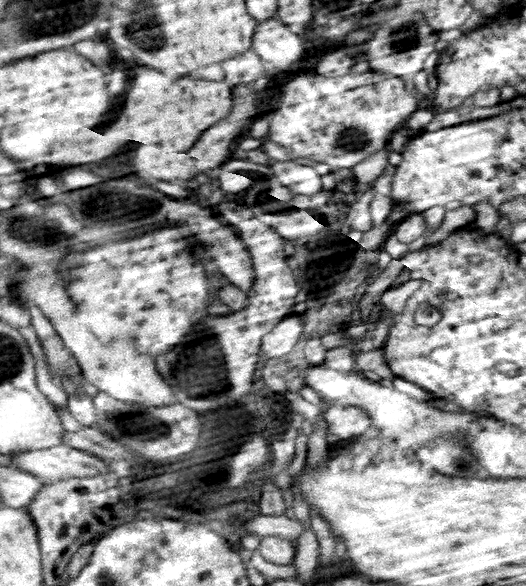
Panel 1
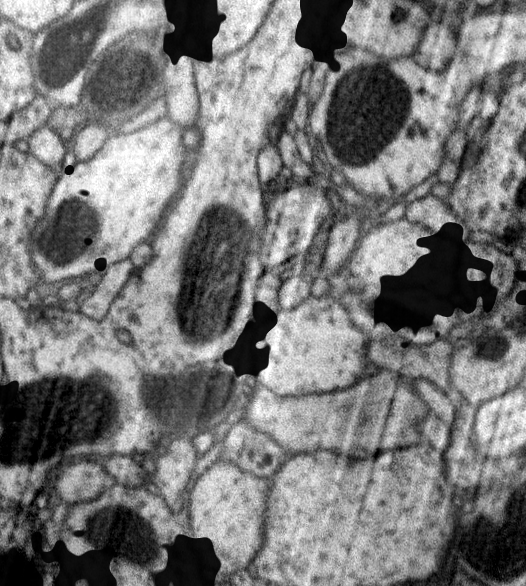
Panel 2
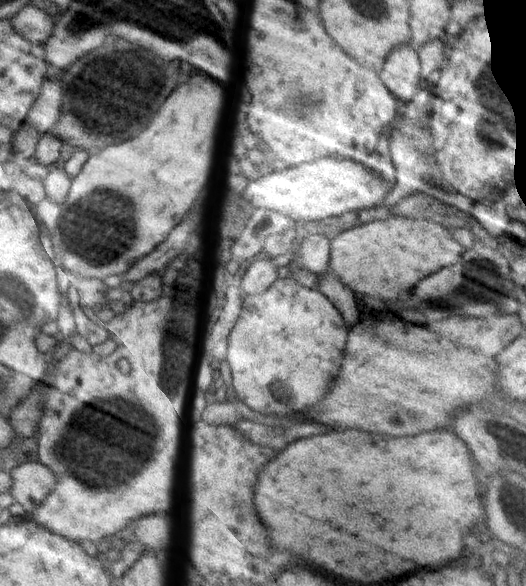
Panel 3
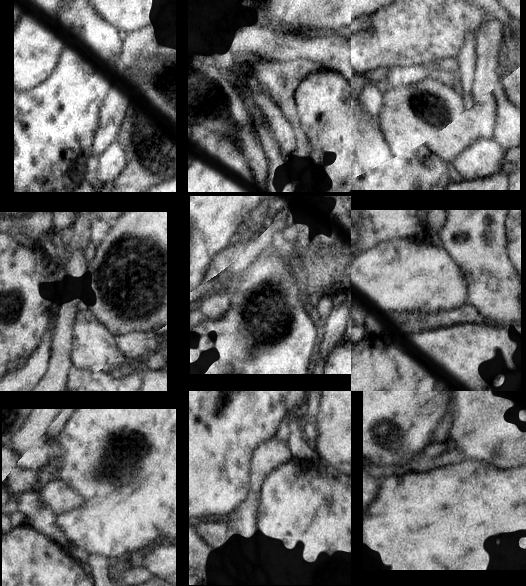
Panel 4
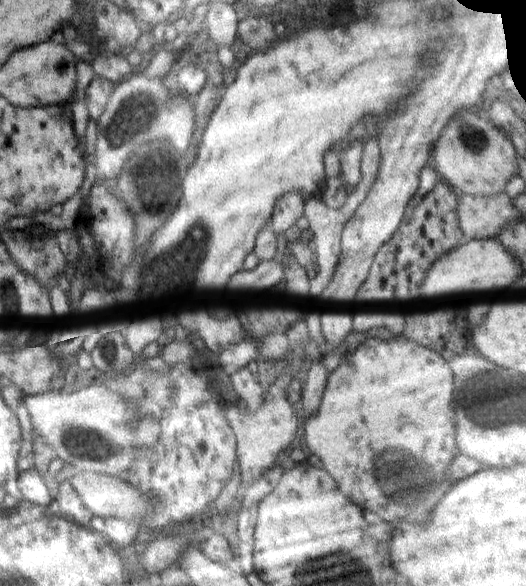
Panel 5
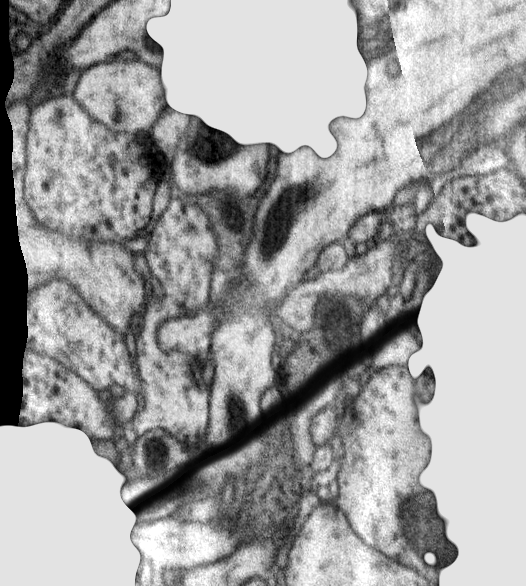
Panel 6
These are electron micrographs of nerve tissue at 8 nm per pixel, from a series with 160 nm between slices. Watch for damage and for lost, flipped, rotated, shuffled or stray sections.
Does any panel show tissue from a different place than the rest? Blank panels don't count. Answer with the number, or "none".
1

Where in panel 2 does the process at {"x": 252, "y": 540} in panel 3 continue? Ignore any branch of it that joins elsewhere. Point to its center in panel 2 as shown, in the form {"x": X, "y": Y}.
{"x": 228, "y": 509}

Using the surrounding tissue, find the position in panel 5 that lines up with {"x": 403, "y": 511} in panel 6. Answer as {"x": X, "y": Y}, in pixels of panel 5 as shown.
{"x": 382, "y": 471}

